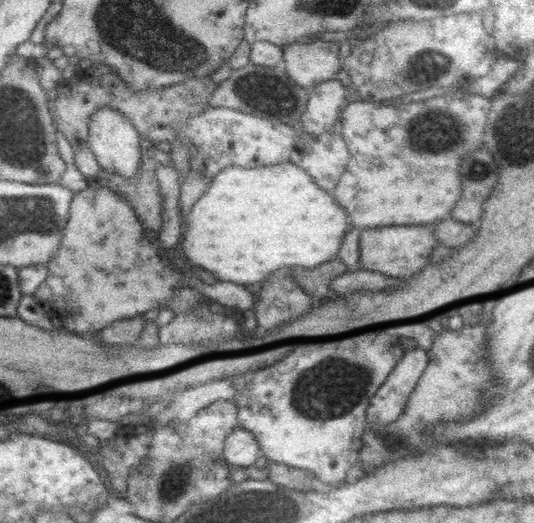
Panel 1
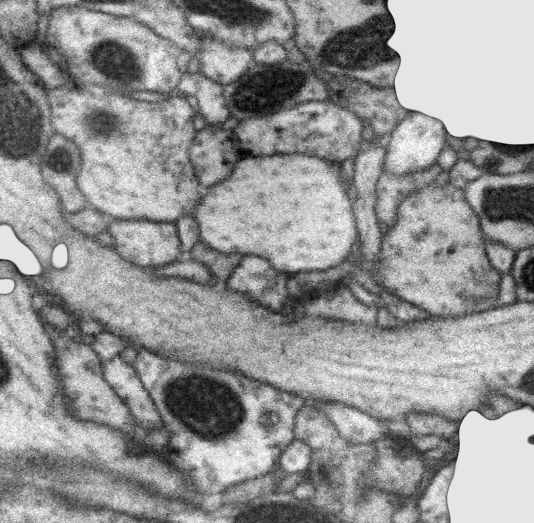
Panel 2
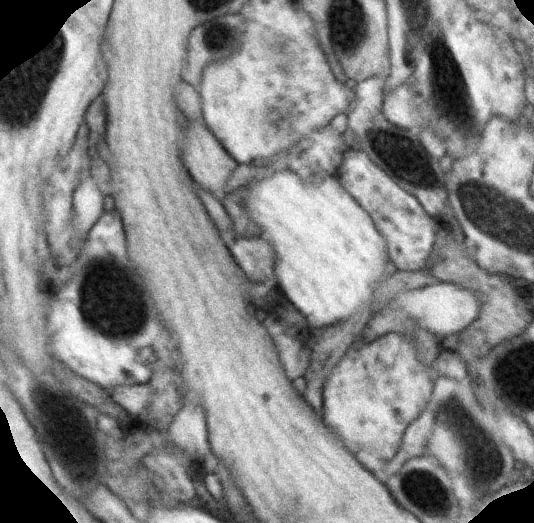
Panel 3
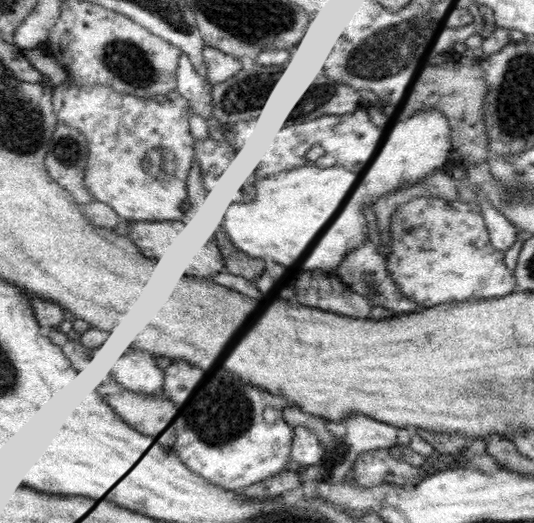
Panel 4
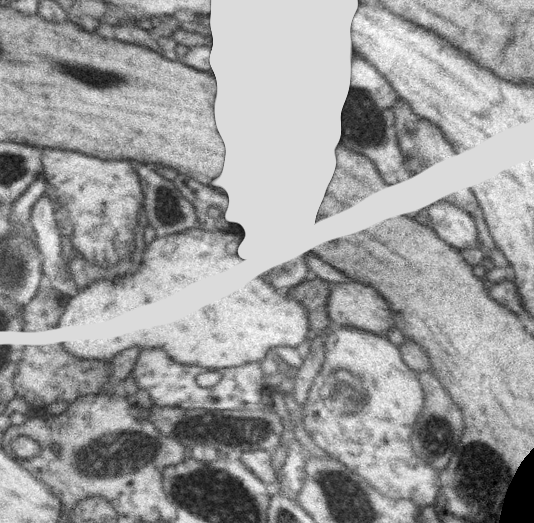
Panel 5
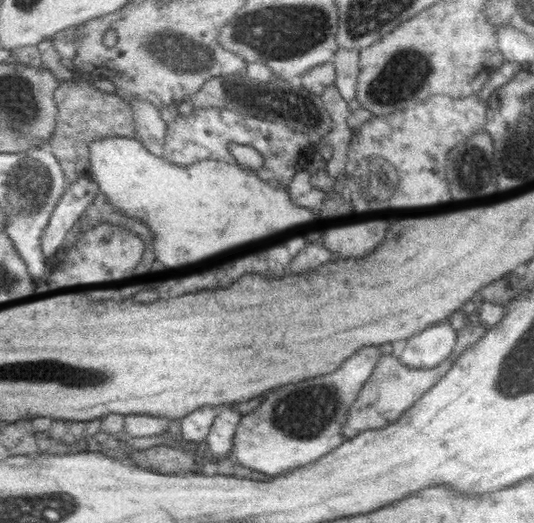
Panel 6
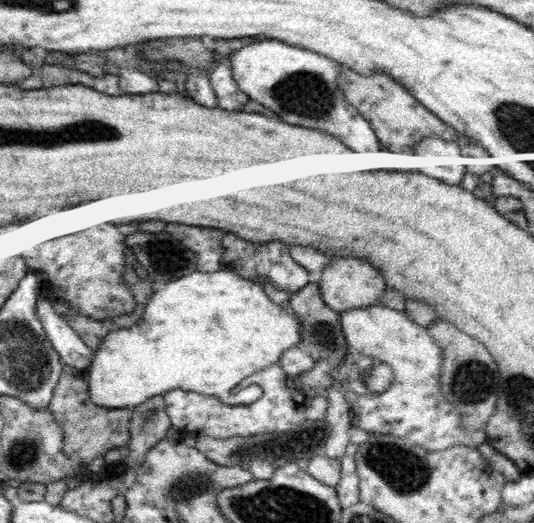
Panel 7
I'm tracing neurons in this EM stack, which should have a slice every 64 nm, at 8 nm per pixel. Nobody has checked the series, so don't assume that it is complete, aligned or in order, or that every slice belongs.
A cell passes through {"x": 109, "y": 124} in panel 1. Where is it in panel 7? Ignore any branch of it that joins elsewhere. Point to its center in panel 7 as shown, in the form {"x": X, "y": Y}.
{"x": 205, "y": 331}

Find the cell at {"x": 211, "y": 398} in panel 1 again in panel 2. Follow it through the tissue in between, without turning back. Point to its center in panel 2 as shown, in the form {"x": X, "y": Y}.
{"x": 356, "y": 427}

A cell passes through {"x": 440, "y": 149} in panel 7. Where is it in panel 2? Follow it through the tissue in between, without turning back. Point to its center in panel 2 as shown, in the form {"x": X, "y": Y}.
{"x": 119, "y": 375}

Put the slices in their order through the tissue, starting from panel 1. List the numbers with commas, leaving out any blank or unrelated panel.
1, 2, 3, 4, 5, 6, 7

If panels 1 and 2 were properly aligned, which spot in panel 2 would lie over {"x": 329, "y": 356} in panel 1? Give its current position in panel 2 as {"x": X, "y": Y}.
{"x": 201, "y": 369}

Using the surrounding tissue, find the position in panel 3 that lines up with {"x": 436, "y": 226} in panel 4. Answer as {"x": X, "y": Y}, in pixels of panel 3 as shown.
{"x": 393, "y": 373}

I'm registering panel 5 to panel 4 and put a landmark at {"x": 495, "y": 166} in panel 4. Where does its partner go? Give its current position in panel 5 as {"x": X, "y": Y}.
{"x": 28, "y": 282}

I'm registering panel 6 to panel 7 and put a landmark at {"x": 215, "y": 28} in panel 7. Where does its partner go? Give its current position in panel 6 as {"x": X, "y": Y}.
{"x": 213, "y": 485}

